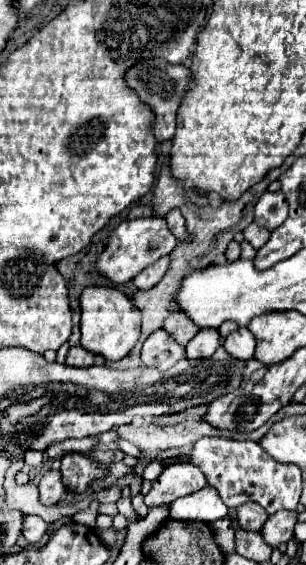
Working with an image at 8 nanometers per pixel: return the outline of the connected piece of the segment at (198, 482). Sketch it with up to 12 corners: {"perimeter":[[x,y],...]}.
{"perimeter":[[192,463],[168,465],[144,497],[170,505],[206,485]]}

